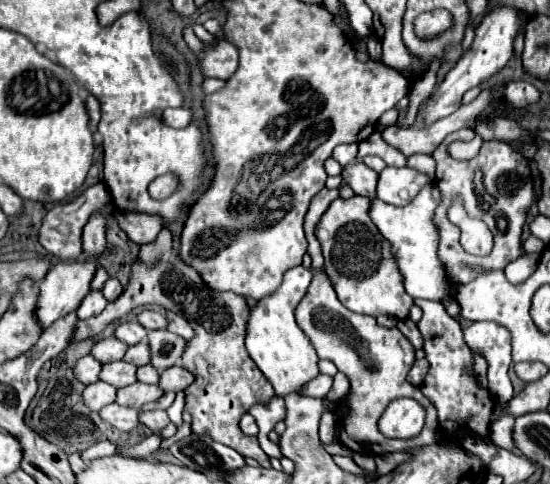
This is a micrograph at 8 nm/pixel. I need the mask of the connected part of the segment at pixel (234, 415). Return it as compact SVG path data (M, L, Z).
M173 253L171 259L165 259L157 265L143 265L135 261L129 287L121 293L117 301L109 303L97 317L77 321L71 341L83 341L93 335L99 335L109 323L125 317L135 307L147 303L161 305L167 311L183 315L193 323L193 329L197 331L195 339L187 343L185 355L181 357L181 365L193 371L195 375L193 385L185 389L185 411L193 417L191 431L195 435L209 435L211 439L227 447L233 447L235 451L241 451L243 457L259 461L261 467L271 467L269 457L263 453L257 436L243 435L243 431L239 429L239 419L243 413L247 413L247 409L251 409L255 403L273 399L273 387L269 387L265 375L257 371L257 365L245 349L245 329L251 309L247 301L239 295L209 291L209 287L201 283L197 271L185 267L177 259L177 253Z

